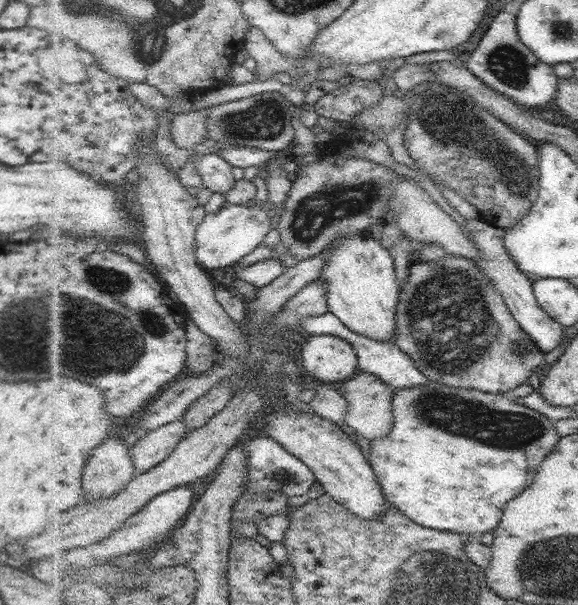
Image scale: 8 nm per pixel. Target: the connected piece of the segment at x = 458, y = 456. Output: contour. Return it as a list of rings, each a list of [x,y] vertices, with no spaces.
[[[436,380],[396,390],[395,413],[392,435],[372,441],[368,456],[385,489],[386,499],[424,526],[472,534],[475,538],[497,528],[505,506],[530,486],[538,470],[536,466],[541,466],[553,453],[561,438],[553,420],[519,404],[508,394],[460,388]]]

